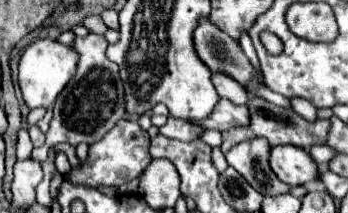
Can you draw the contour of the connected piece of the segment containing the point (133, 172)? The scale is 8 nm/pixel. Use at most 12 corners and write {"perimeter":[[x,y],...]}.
{"perimeter":[[124,118],[70,182],[118,186],[150,164],[150,136]]}

